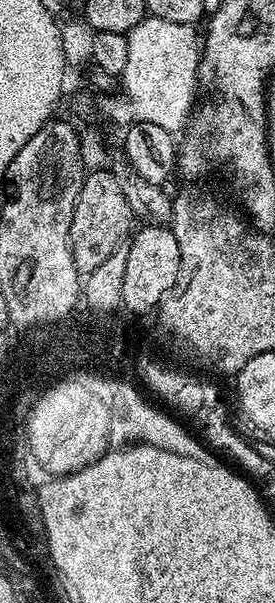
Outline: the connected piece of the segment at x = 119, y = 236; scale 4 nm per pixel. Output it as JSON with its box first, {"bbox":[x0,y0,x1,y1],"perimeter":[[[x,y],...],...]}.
{"bbox":[69,170,135,272],"perimeter":[[[90,170],[83,181],[83,189],[79,189],[75,201],[75,213],[71,217],[69,244],[78,272],[94,271],[118,245],[126,242],[134,226],[133,222],[135,216],[131,205],[127,205],[127,197],[119,181],[115,181],[112,170]]]}

